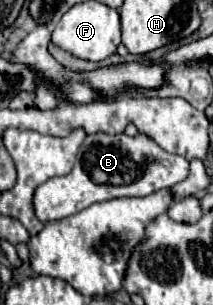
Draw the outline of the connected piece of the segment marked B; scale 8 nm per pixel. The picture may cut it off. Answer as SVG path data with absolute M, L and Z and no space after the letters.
M90 133L80 145L82 153L68 175L52 177L42 183L34 193L36 217L44 223L50 219L70 217L92 203L116 199L122 195L144 197L154 193L156 189L172 187L186 179L188 161L180 155L164 151L154 139L138 133L134 137L128 135L108 135L108 133Z

